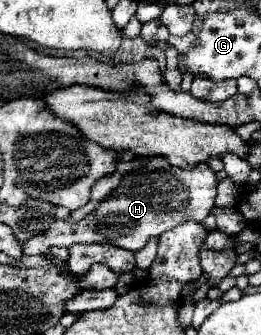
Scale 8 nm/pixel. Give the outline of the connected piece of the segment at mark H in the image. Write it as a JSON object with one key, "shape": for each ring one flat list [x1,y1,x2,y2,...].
{"shape":[[162,157,136,159,142,161,144,167,122,175,120,185,108,199,98,205,98,209,94,209,78,223,62,219,54,221,46,235,40,235,22,245,24,255,44,255,52,245,70,247,74,243,110,243,122,249,138,251,146,245,148,239,160,237,166,229,172,229,182,221,192,219,202,223,206,219,206,215,214,207,218,185,216,175,208,167,208,163,198,163,190,169,180,169,170,165,168,159]]}

